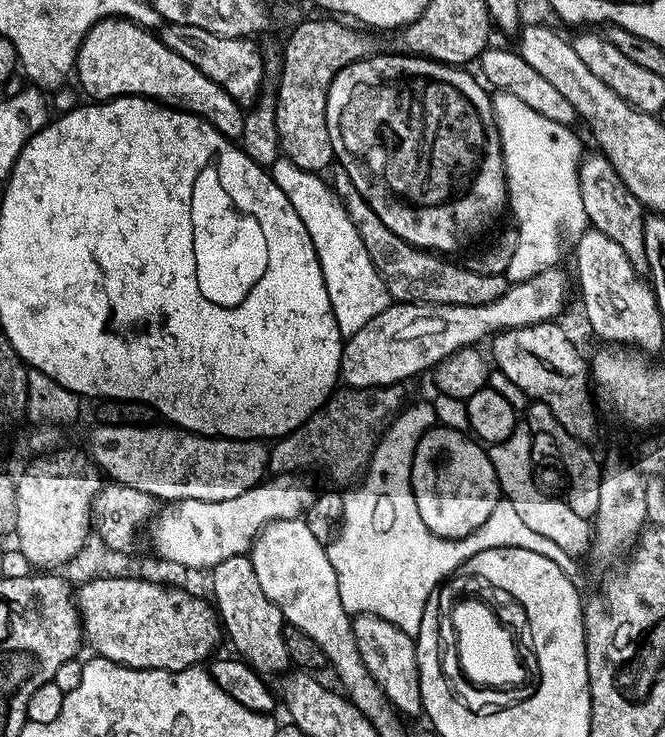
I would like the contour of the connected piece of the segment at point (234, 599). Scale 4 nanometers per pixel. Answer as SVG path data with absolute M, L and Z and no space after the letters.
M251 555L235 556L226 558L226 562L218 562L218 566L211 569L210 576L213 596L211 599L227 639L229 636L233 646L241 652L237 653L261 674L283 673L290 664L284 637L286 621L282 610L278 610L278 606L274 606L270 598L266 598L266 593L258 582L258 574L254 574Z

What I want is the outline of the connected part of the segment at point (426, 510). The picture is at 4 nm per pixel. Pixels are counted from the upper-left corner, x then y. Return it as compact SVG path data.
M443 426L432 427L418 442L414 450L410 491L414 494L414 502L418 502L418 514L422 514L422 522L426 522L431 532L447 540L457 540L478 530L478 526L490 518L494 506L502 498L500 483L487 451L471 435Z

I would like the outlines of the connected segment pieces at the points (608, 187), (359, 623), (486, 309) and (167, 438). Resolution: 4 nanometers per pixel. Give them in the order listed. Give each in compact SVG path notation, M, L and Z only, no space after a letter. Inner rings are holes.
M594 152L592 156L585 155L577 172L579 174L577 188L582 196L579 207L581 213L587 216L589 225L617 242L637 272L645 273L648 269L648 259L646 258L643 205L625 189L624 183L618 178L609 160L598 152Z
M365 612L352 616L352 629L354 642L358 642L358 654L362 654L362 662L366 662L366 670L370 670L373 678L380 683L380 689L386 694L393 708L403 717L419 717L424 707L414 637L398 630L398 626L386 622L384 618Z
M560 266L547 268L534 278L512 284L490 304L389 303L378 318L370 318L358 334L345 339L340 380L350 388L377 388L408 382L411 376L419 372L431 373L447 356L453 356L461 348L479 345L479 340L487 341L495 333L555 321L568 296L568 276L562 269Z
M96 426L87 447L109 481L134 486L134 490L142 490L160 502L226 502L226 498L238 498L238 494L255 488L269 471L269 449L263 448L261 441L201 436L175 426L152 427Z

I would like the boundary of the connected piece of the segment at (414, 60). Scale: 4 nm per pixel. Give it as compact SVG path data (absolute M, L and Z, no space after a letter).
M373 54L366 60L359 60L346 66L336 75L326 98L326 126L330 130L332 155L335 163L346 170L358 194L362 194L362 198L370 202L370 210L374 210L374 214L378 214L380 221L390 230L394 230L398 238L433 254L450 254L446 252L458 251L463 244L470 243L479 232L486 231L495 222L496 215L502 210L505 211L506 208L508 184L504 180L504 159L500 149L500 135L492 117L492 97L489 89L463 67L442 64L439 60L428 59L427 56L399 55Z

